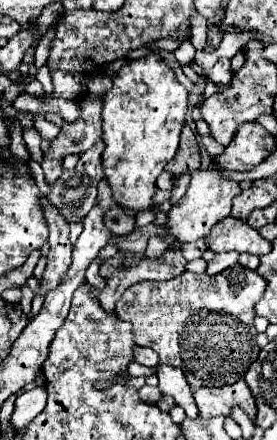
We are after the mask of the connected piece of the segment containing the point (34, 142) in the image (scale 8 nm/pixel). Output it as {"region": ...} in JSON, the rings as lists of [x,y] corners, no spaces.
{"region":[[[26,129],[23,132],[23,139],[26,147],[30,152],[31,158],[39,163],[42,162],[43,153],[40,149],[41,136],[38,131],[33,129]]]}

